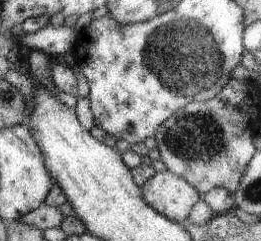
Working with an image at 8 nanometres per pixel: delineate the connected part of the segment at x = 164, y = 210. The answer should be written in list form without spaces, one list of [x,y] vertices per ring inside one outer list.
[[[168,171],[155,172],[143,186],[143,198],[146,202],[158,214],[176,223],[188,218],[201,197],[185,179]]]

